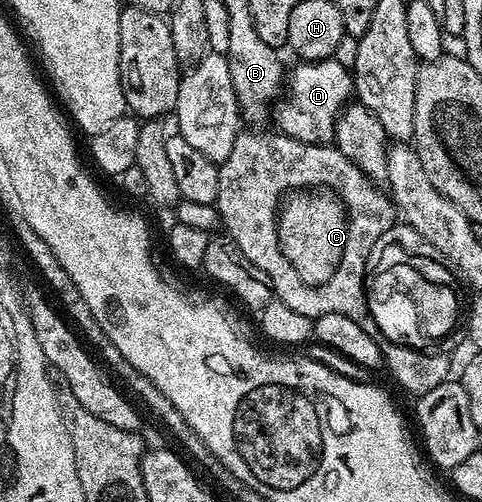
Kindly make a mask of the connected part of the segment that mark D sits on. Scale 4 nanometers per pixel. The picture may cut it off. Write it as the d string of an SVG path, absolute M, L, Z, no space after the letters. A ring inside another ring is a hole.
M334 57L329 59L317 59L314 61L296 62L296 67L289 71L289 91L291 87L291 96L287 103L279 101L273 107L273 123L275 123L282 134L288 135L291 139L296 139L302 143L322 143L330 144L335 137L335 122L343 112L344 107L353 99L353 75L341 61Z

